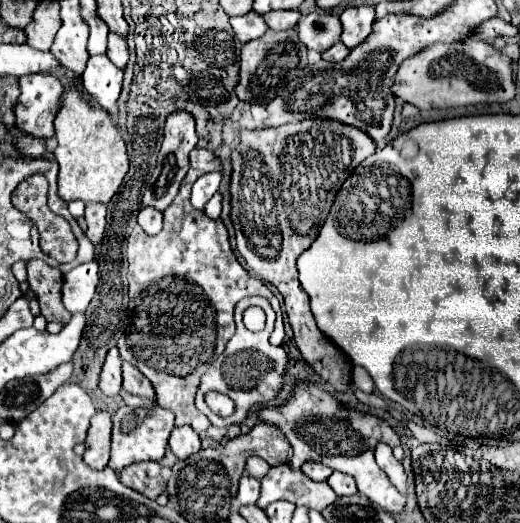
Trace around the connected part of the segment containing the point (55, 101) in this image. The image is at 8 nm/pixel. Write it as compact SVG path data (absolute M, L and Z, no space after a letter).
M36 73L18 79L20 83L20 99L16 101L16 129L40 137L54 137L52 121L58 113L60 99L66 91L60 77L54 73Z

